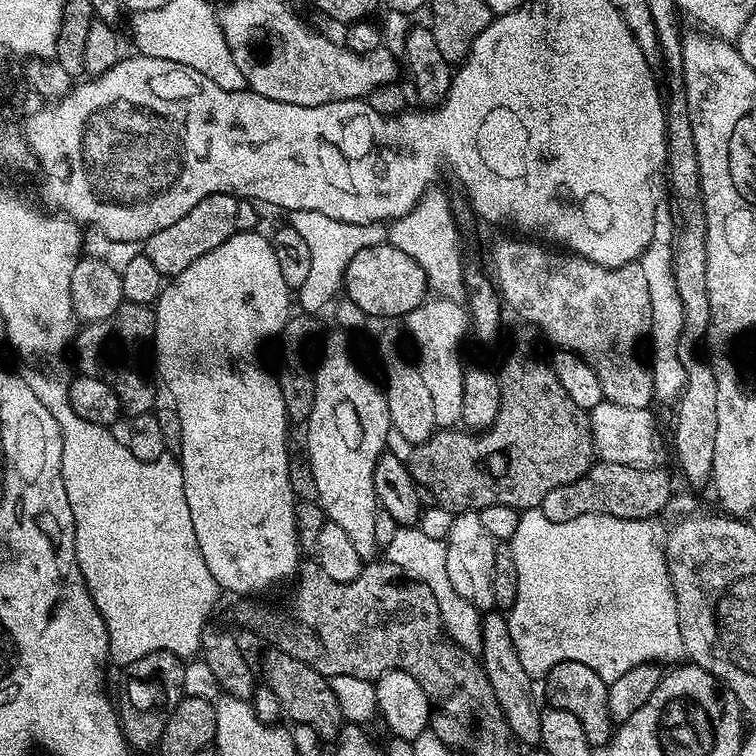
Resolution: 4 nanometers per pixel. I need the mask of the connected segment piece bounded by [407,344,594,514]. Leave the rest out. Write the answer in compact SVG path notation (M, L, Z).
M520 344L508 357L504 360L504 365L498 368L500 377L500 387L505 393L508 392L532 392L537 388L538 391L548 391L548 400L552 404L548 404L545 408L528 408L524 412L524 416L507 416L501 414L496 417L496 421L488 427L487 430L480 430L473 434L468 430L437 430L432 433L429 440L425 440L419 445L418 450L413 451L412 458L407 462L407 466L412 472L413 478L416 479L417 485L422 488L429 488L432 492L432 500L441 508L449 508L453 514L461 512L477 512L482 508L516 508L515 510L523 510L525 508L539 508L542 498L546 498L546 494L550 494L550 490L558 490L558 486L566 486L570 482L574 482L578 478L582 478L588 473L589 468L594 463L594 449L592 447L592 431L588 428L588 412L579 408L574 401L570 399L570 394L566 394L566 390L562 390L562 382L558 382L558 378L554 374L551 363L539 360L532 353L532 348L528 344Z

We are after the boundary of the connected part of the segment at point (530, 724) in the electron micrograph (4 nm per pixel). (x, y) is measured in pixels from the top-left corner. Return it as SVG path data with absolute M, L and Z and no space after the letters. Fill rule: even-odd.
M492 610L483 617L478 660L484 666L486 678L494 690L494 698L498 698L498 706L502 706L502 714L513 737L519 743L521 740L524 744L539 745L542 734L542 704L536 701L536 692L532 689L534 677L526 674L521 660L518 659L518 650L510 638L507 615Z

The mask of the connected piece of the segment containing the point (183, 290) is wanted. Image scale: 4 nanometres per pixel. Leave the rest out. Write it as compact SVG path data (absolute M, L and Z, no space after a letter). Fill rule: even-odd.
M260 230L236 233L227 238L220 246L202 255L196 261L190 263L186 270L182 270L176 276L171 277L170 282L165 283L160 297L156 299L154 311L156 314L156 368L160 371L160 380L168 387L172 395L171 407L175 408L178 418L182 418L182 450L178 454L180 469L182 470L182 482L186 490L186 506L190 506L190 522L194 522L194 534L198 538L198 550L210 570L214 574L217 584L225 593L237 592L240 598L252 598L255 592L264 592L283 580L291 581L297 575L301 567L300 529L296 527L297 499L294 490L290 486L290 470L288 462L288 427L290 421L286 402L282 398L280 381L272 376L260 365L260 347L264 340L271 336L279 337L290 319L288 312L288 296L290 289L282 279L282 269L278 266L278 258L274 255L274 246L267 235L263 236Z

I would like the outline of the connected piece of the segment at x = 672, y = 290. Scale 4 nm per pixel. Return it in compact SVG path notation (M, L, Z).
M659 223L652 238L647 244L647 250L643 252L638 261L642 274L645 275L646 286L649 287L651 322L649 325L648 343L650 342L649 371L652 373L652 385L654 386L654 398L659 402L671 403L679 399L680 392L685 384L685 367L678 358L678 342L681 340L681 332L684 329L684 315L682 314L682 302L678 297L677 283L674 282L673 260L674 232Z

